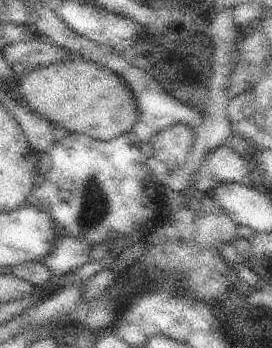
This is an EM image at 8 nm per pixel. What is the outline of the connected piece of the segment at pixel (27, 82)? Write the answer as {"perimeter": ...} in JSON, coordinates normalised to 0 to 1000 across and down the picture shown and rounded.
{"perimeter":[[[294,158],[250,161],[221,184],[206,178],[176,193],[118,201],[88,218],[70,259],[96,293],[110,287],[125,325],[169,336],[199,362],[224,362],[246,379],[298,382],[368,405],[404,405],[460,382],[482,382],[511,345],[511,305],[467,236],[426,204],[298,167]]]}

